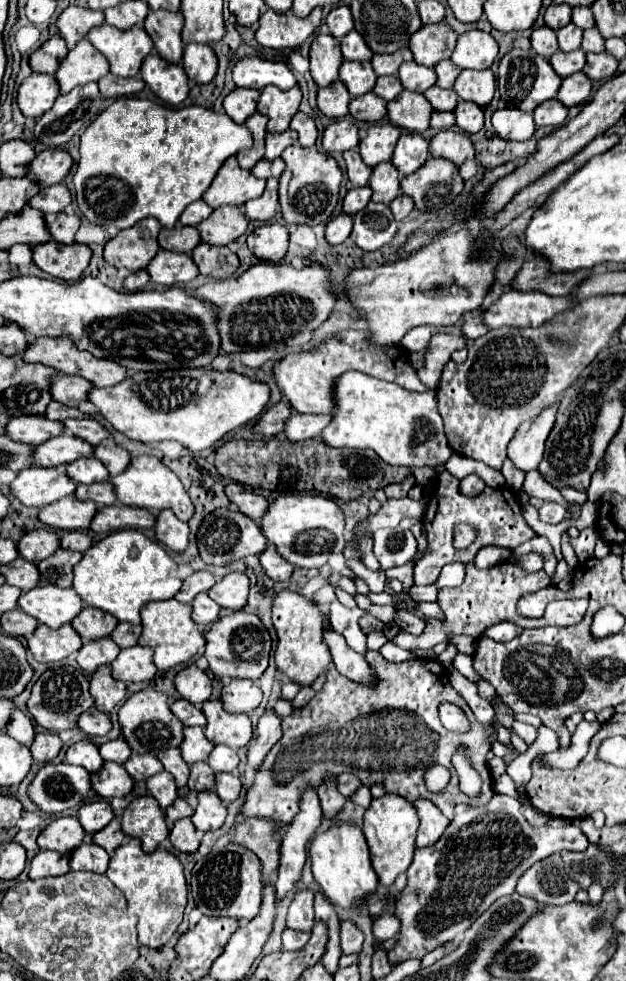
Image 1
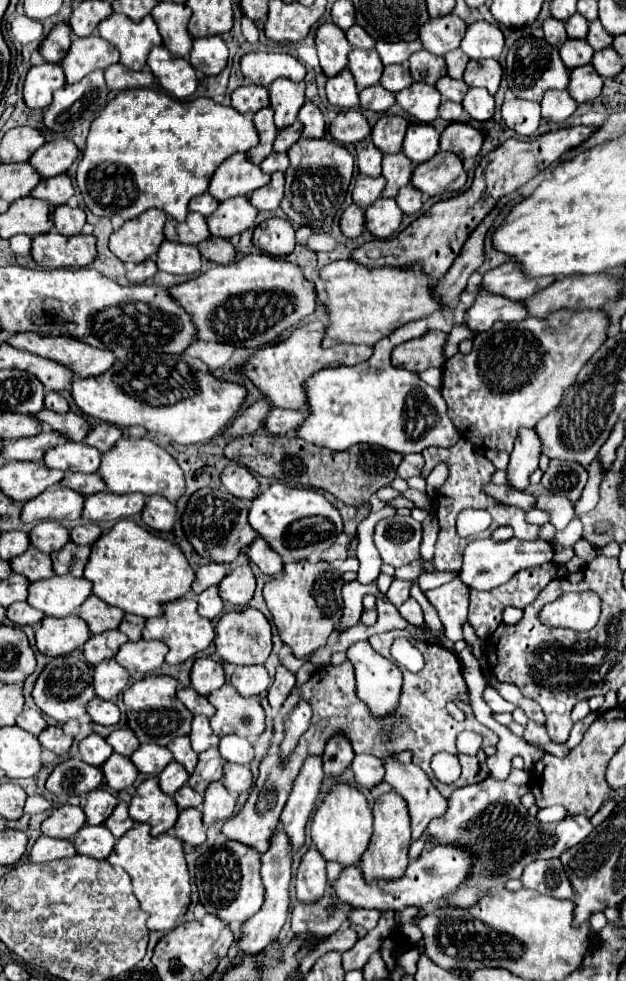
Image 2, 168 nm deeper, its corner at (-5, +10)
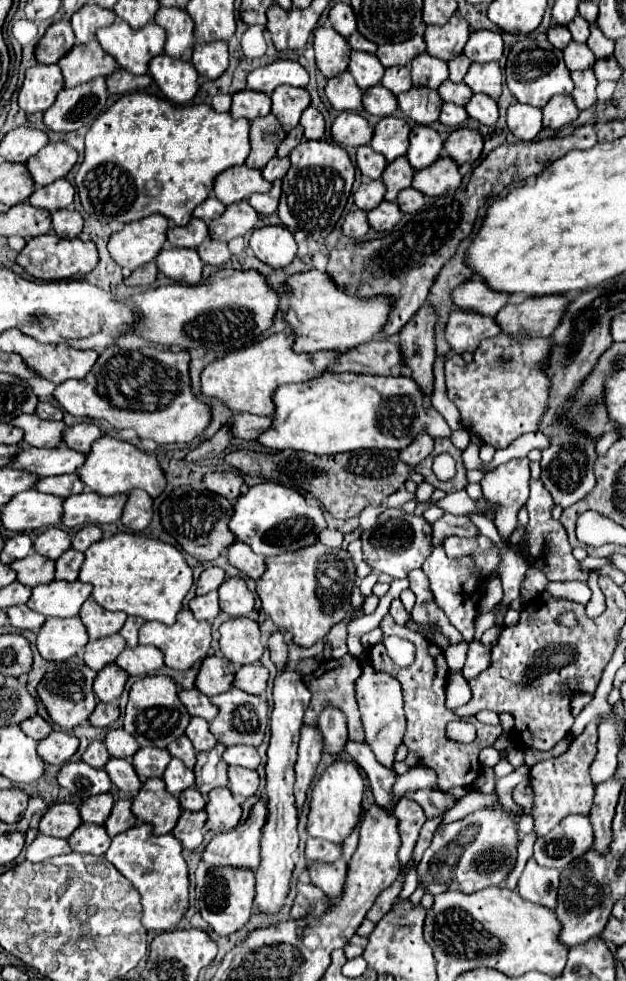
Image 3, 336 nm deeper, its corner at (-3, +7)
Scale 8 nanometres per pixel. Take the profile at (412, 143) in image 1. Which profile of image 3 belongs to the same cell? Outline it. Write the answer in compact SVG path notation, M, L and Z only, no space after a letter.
M414 125L410 131L410 147L408 147L408 161L418 171L432 165L442 153L444 141L440 133L426 125Z

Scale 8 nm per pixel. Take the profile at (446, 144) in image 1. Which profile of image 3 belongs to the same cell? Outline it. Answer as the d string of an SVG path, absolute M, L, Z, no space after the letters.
M458 127L454 129L446 141L444 141L444 151L448 157L452 157L458 165L462 163L474 163L480 153L482 153L482 135L478 131L472 131L468 127Z

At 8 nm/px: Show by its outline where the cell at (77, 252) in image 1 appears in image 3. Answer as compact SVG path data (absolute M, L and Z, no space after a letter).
M52 233L52 235L42 235L42 237L30 239L26 243L26 247L20 251L16 261L32 277L52 281L52 279L68 279L68 277L90 273L98 263L98 253L96 253L96 245L92 241L82 241L78 237L76 239L62 239Z

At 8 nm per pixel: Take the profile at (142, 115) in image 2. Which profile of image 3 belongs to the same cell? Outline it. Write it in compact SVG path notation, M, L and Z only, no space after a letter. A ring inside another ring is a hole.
M130 93L120 97L112 107L108 107L88 129L86 133L86 151L84 151L84 161L78 167L76 173L76 189L82 201L82 207L86 213L96 215L96 217L108 217L108 219L116 219L120 223L130 223L130 221L138 221L142 217L148 217L152 213L160 213L168 219L172 219L176 225L186 225L186 221L190 221L192 217L192 209L196 205L200 205L208 193L214 187L214 177L218 173L222 173L228 167L234 165L242 165L246 161L246 157L250 155L250 139L248 139L248 131L250 131L250 121L248 119L234 119L230 113L218 113L214 111L210 105L174 105L166 99L160 99L156 95L148 95L148 93ZM114 179L120 179L120 187L114 187Z

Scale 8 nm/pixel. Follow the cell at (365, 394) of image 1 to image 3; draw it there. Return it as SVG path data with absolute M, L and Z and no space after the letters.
M324 373L306 383L282 385L274 393L274 425L258 437L264 447L270 449L296 449L314 455L332 455L344 451L360 451L360 449L406 449L422 431L430 437L450 437L450 427L444 417L434 407L424 407L426 393L424 389L406 375L400 377L378 377L366 373Z

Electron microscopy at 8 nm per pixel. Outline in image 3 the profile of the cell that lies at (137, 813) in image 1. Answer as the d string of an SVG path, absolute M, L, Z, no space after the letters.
M148 779L132 799L132 813L138 821L150 823L154 835L166 835L174 829L182 809L174 795L166 793L162 779Z

